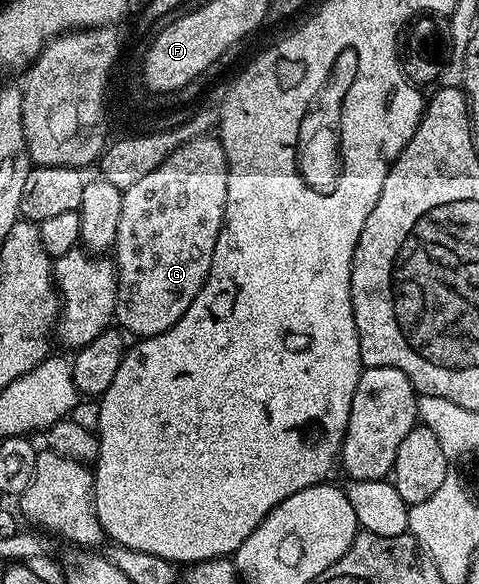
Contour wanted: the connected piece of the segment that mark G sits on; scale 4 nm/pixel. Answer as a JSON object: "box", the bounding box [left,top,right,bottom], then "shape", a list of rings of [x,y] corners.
{"box":[115,136,227,339],"shape":[[[198,136],[176,146],[143,180],[123,191],[123,213],[119,216],[119,232],[115,247],[117,267],[117,313],[115,322],[122,331],[138,339],[167,332],[191,308],[199,288],[209,275],[211,256],[215,256],[215,240],[219,240],[227,204],[227,160],[220,137]]]}

